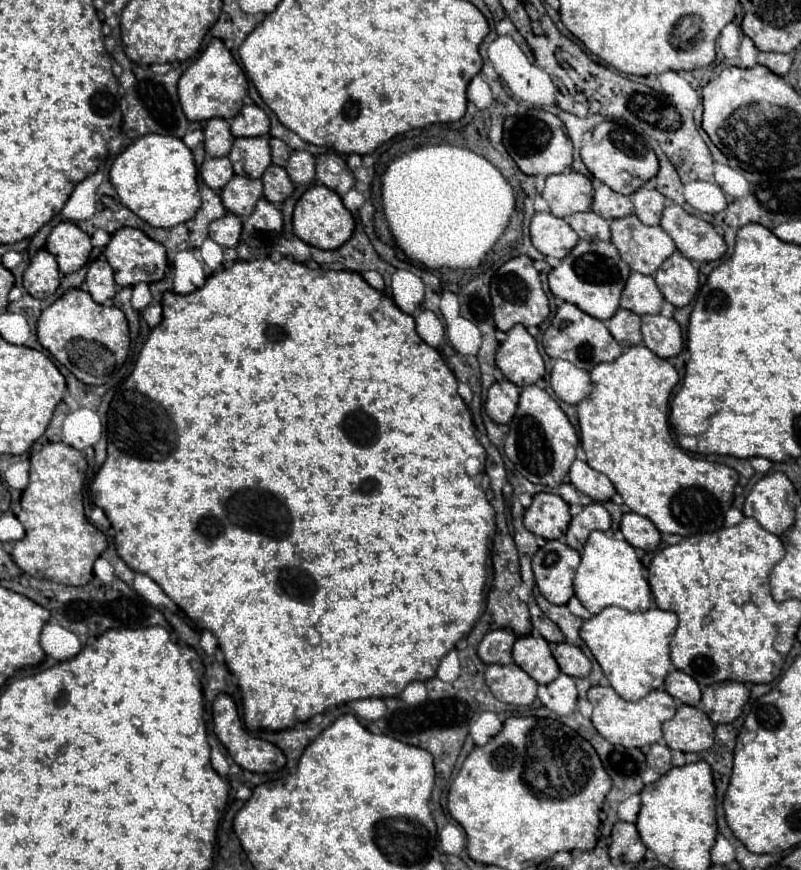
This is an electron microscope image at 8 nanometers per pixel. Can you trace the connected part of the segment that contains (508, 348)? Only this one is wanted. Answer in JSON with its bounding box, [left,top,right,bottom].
[496,325,544,385]

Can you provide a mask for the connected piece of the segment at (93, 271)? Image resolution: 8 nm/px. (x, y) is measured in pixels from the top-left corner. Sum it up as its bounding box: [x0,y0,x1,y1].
[86,259,118,303]

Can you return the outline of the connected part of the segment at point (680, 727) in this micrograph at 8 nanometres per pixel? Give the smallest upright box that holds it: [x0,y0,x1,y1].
[662,705,714,751]

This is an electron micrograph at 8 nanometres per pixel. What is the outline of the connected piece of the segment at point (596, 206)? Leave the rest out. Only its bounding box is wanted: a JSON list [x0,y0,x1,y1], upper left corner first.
[592,185,634,219]

